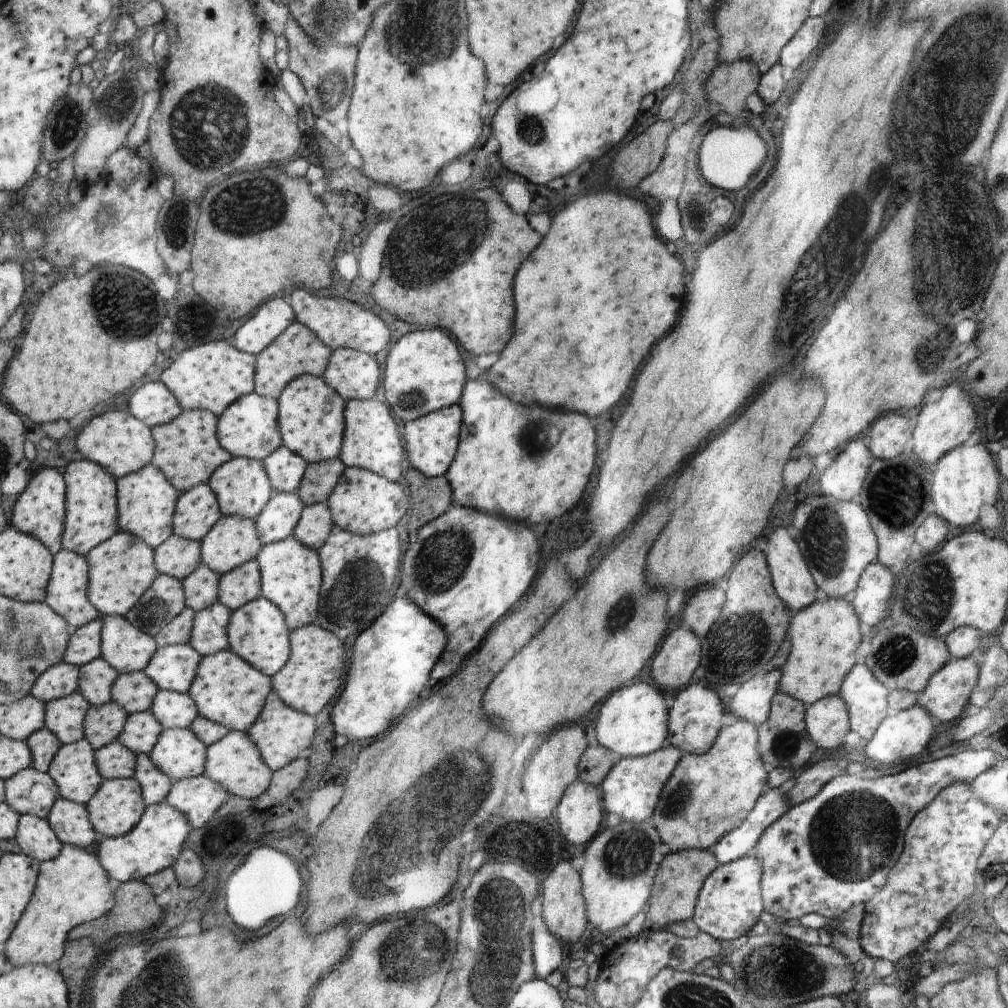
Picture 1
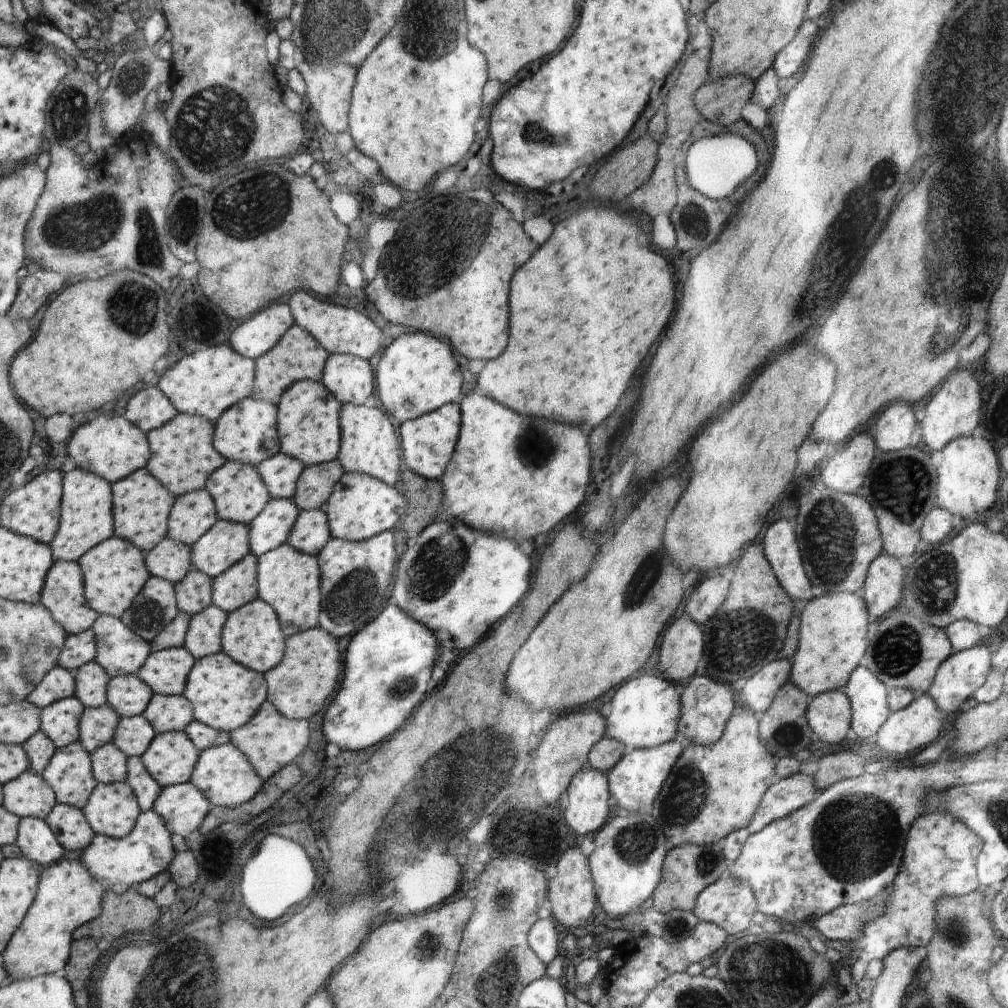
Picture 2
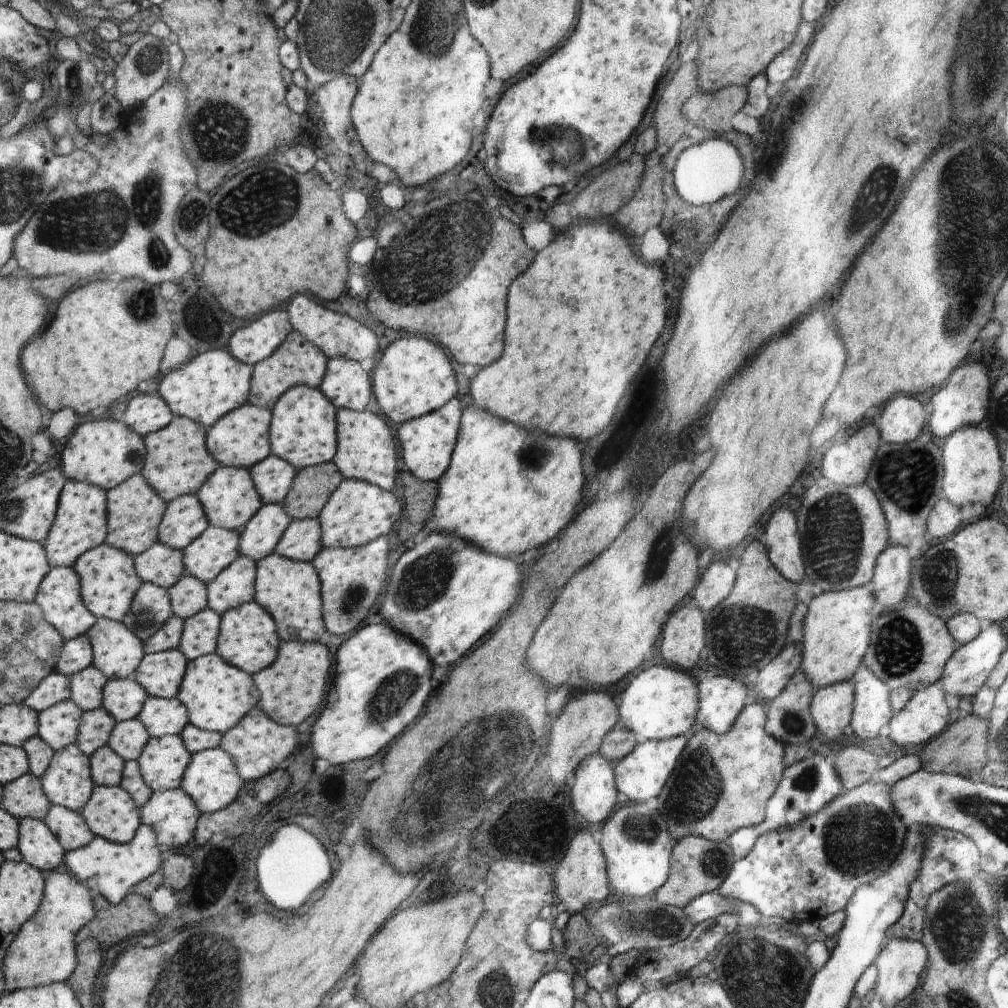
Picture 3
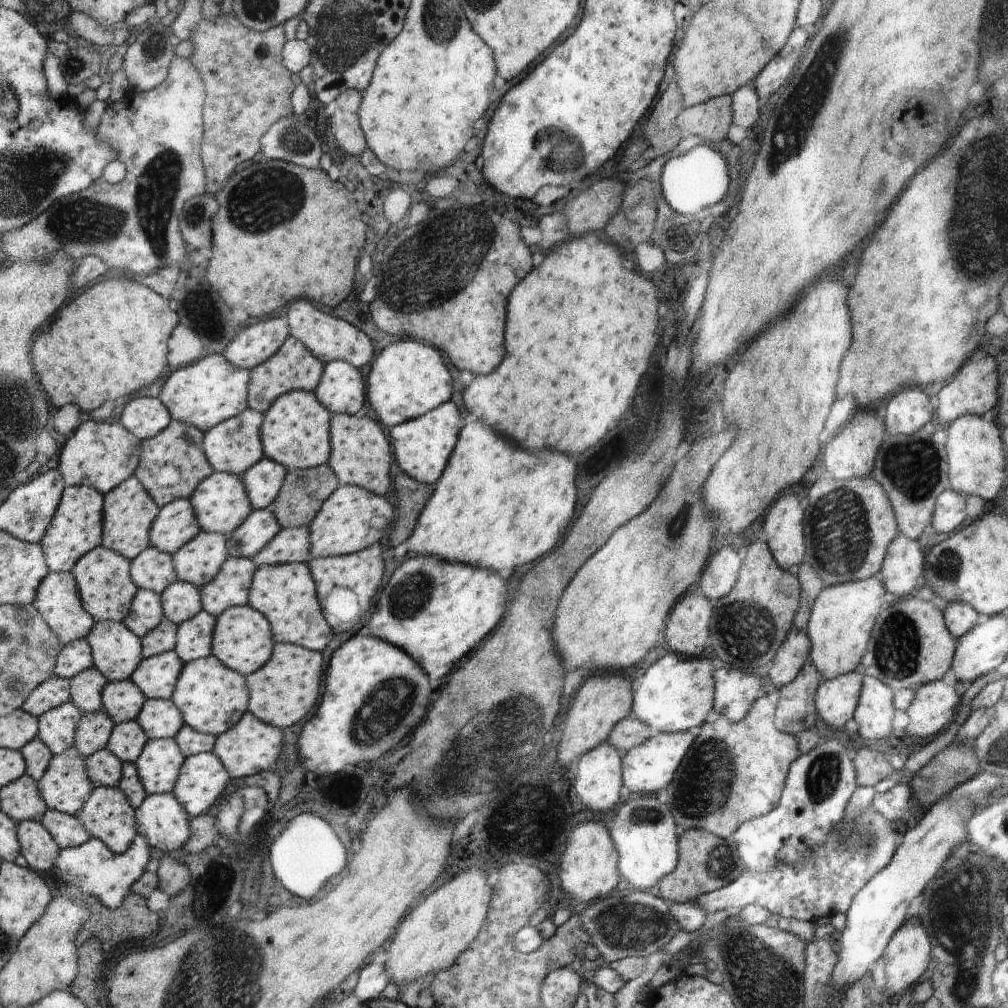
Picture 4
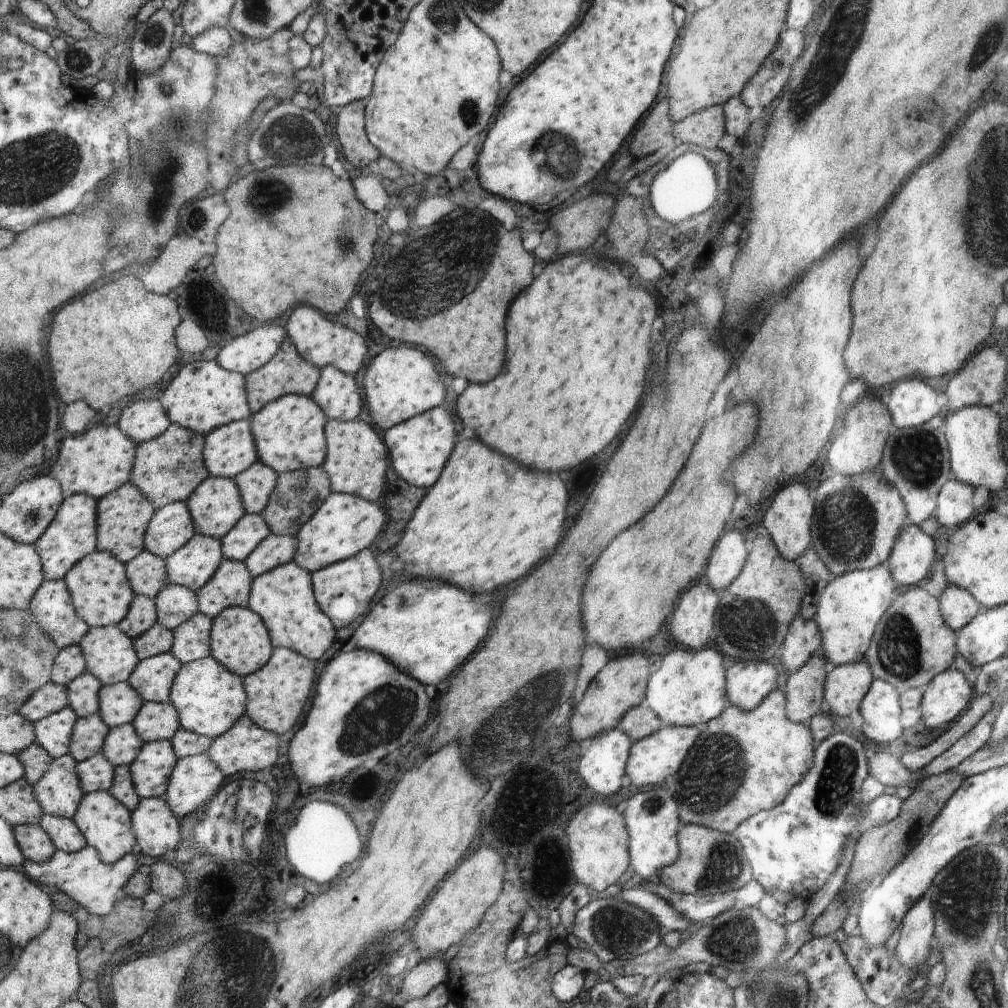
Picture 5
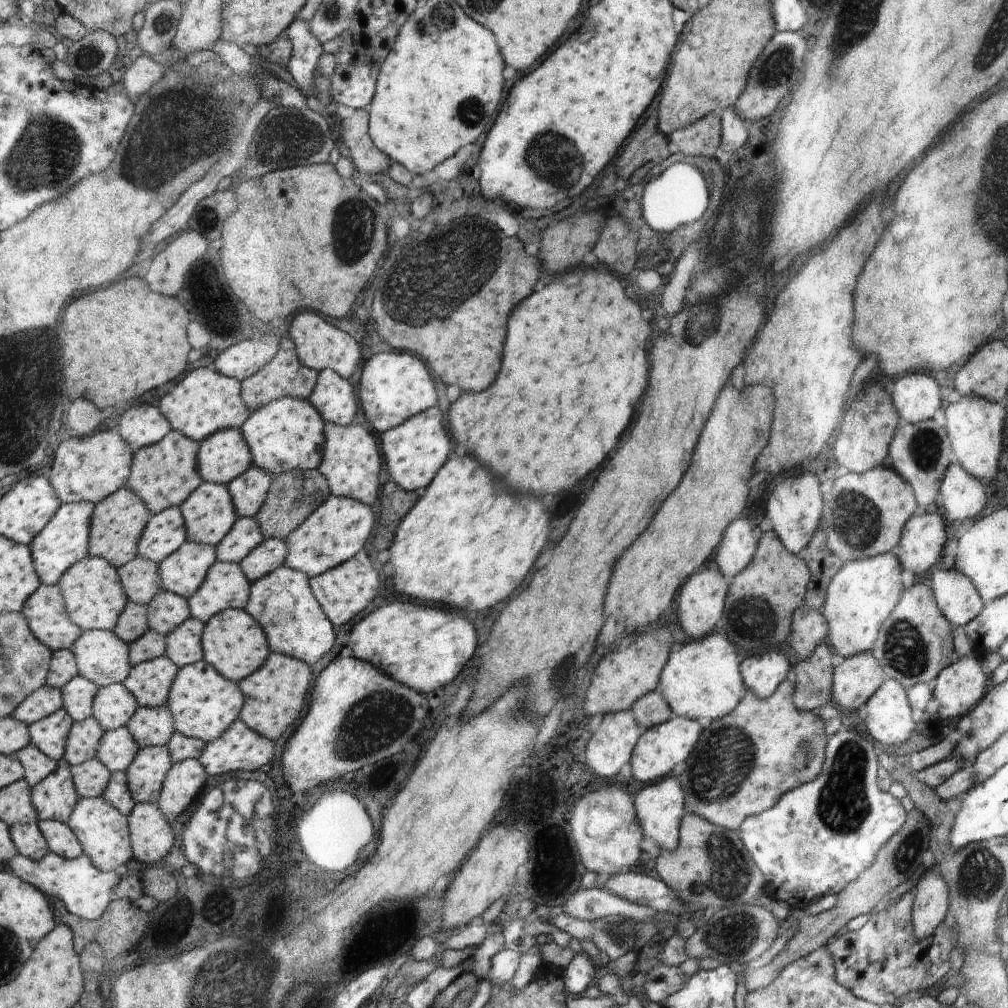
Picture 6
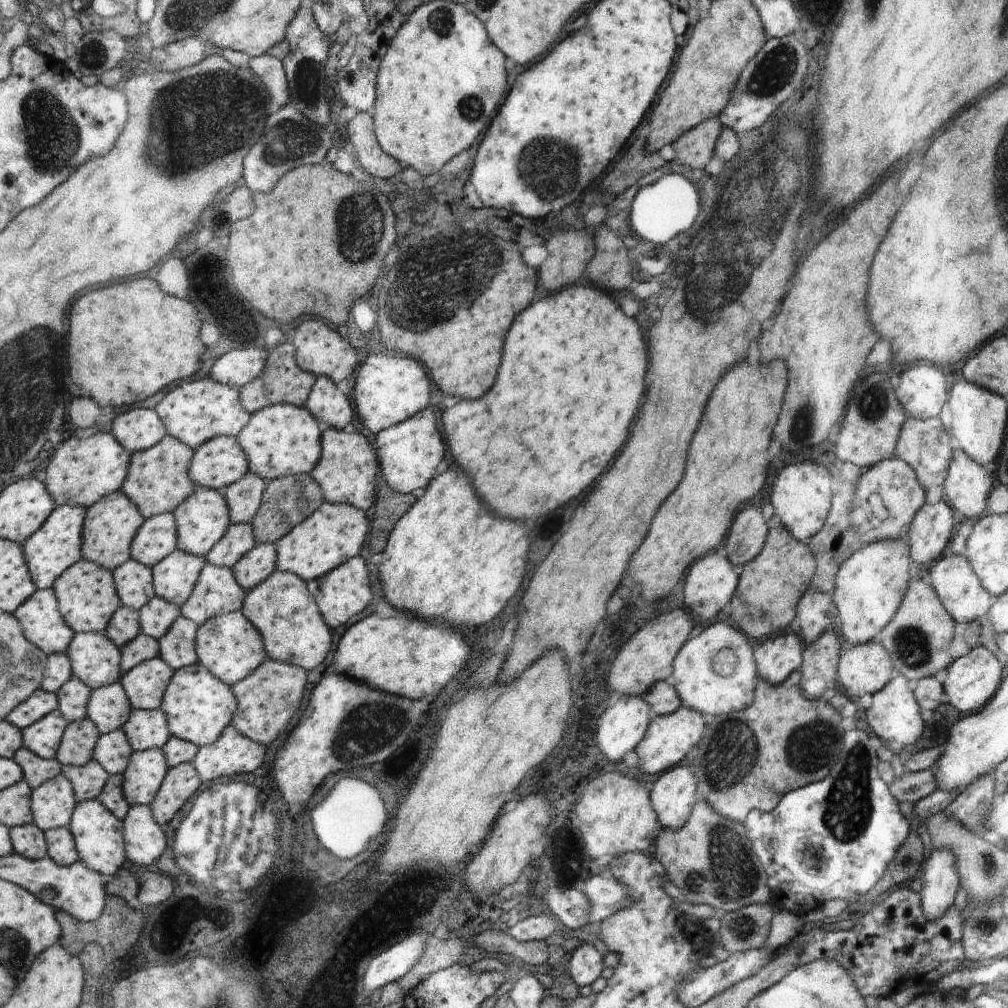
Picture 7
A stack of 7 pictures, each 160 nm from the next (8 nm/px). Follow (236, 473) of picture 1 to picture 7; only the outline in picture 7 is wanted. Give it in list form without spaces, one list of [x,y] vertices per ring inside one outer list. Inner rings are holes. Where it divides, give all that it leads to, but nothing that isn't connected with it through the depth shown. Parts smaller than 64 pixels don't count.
[[[196,488],[174,510],[177,521],[177,548],[193,555],[205,557],[224,534],[232,522],[229,515],[229,505],[222,492],[214,489]]]

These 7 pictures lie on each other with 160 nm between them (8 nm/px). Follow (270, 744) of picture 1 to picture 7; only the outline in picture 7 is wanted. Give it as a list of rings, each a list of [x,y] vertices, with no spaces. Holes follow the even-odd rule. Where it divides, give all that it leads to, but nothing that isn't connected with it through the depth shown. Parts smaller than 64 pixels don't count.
[[[232,724],[212,745],[199,747],[193,760],[203,781],[230,776],[230,774],[250,774],[264,762],[266,748],[252,742]]]

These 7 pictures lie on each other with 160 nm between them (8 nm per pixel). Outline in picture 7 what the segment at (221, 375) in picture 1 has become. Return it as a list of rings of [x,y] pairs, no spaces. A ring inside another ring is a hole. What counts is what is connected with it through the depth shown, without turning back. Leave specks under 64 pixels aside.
[[[209,373],[202,380],[176,386],[162,398],[162,404],[156,409],[164,419],[168,434],[181,439],[194,451],[214,437],[220,435],[236,437],[252,420],[252,415],[242,406],[240,389],[234,385],[215,381]]]

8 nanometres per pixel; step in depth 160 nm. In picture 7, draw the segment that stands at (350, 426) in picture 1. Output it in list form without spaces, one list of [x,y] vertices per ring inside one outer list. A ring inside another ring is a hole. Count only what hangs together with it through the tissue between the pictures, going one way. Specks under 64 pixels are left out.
[[[326,428],[322,437],[322,456],[320,464],[314,468],[312,475],[321,486],[327,503],[344,503],[360,510],[368,510],[374,502],[378,458],[370,442],[362,433],[354,429],[348,431]]]

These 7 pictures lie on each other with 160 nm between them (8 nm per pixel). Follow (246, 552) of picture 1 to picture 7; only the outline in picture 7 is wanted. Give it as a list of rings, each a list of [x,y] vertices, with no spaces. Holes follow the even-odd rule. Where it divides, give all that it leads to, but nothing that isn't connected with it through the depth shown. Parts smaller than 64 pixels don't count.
[[[174,549],[153,568],[157,596],[176,606],[184,605],[206,563],[206,557]]]

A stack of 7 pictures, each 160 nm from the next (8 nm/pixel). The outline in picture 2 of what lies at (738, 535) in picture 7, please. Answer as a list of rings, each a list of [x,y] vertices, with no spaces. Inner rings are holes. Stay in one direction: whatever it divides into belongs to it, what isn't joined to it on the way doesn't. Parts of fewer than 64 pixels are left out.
[[[710,576],[690,594],[686,612],[696,622],[706,622],[722,606],[726,594],[728,594],[728,580],[722,576]]]

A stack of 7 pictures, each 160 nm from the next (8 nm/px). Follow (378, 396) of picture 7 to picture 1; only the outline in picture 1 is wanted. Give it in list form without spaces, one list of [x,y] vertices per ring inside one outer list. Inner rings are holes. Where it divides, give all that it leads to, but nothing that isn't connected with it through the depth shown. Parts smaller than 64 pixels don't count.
[[[424,328],[410,332],[402,336],[396,344],[389,345],[383,354],[383,377],[381,399],[390,405],[390,410],[398,415],[400,422],[411,421],[436,410],[445,409],[450,404],[458,404],[460,396],[464,392],[464,382],[466,382],[466,372],[464,372],[464,360],[458,352],[456,342],[442,330],[434,328]]]

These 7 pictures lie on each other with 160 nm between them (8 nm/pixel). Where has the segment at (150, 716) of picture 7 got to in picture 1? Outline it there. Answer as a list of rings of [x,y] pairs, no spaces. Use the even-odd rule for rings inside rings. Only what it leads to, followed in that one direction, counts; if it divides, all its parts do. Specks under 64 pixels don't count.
[[[168,690],[158,694],[152,712],[164,729],[189,728],[200,716],[197,704],[188,693]]]

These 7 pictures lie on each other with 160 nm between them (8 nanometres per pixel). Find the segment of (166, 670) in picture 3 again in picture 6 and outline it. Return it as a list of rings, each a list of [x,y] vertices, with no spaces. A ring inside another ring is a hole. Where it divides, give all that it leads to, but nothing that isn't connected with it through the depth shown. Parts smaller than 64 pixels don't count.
[[[163,655],[142,665],[134,666],[125,686],[142,707],[166,705],[170,690],[180,672],[178,666]]]

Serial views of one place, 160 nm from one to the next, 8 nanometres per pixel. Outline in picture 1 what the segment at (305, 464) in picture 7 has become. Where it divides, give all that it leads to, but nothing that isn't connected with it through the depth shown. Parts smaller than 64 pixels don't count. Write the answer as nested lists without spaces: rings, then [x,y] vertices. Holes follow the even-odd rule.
[[[302,375],[302,378],[296,378],[286,386],[281,397],[277,399],[280,404],[280,428],[281,439],[284,445],[294,454],[298,454],[302,459],[308,460],[308,463],[329,461],[340,458],[340,442],[344,440],[345,421],[344,421],[344,399],[333,390],[323,376]]]

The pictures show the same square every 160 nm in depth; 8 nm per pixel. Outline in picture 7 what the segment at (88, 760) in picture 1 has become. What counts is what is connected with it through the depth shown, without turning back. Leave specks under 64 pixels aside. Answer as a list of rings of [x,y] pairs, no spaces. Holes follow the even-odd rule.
[[[62,772],[33,791],[35,823],[45,831],[70,827],[78,804],[74,784]]]

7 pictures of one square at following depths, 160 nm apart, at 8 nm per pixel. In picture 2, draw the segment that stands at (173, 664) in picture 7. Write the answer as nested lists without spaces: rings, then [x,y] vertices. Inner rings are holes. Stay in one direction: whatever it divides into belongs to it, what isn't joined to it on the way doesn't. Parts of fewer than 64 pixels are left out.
[[[214,604],[195,614],[185,634],[186,650],[195,659],[222,652],[221,638],[227,620],[228,613]]]

